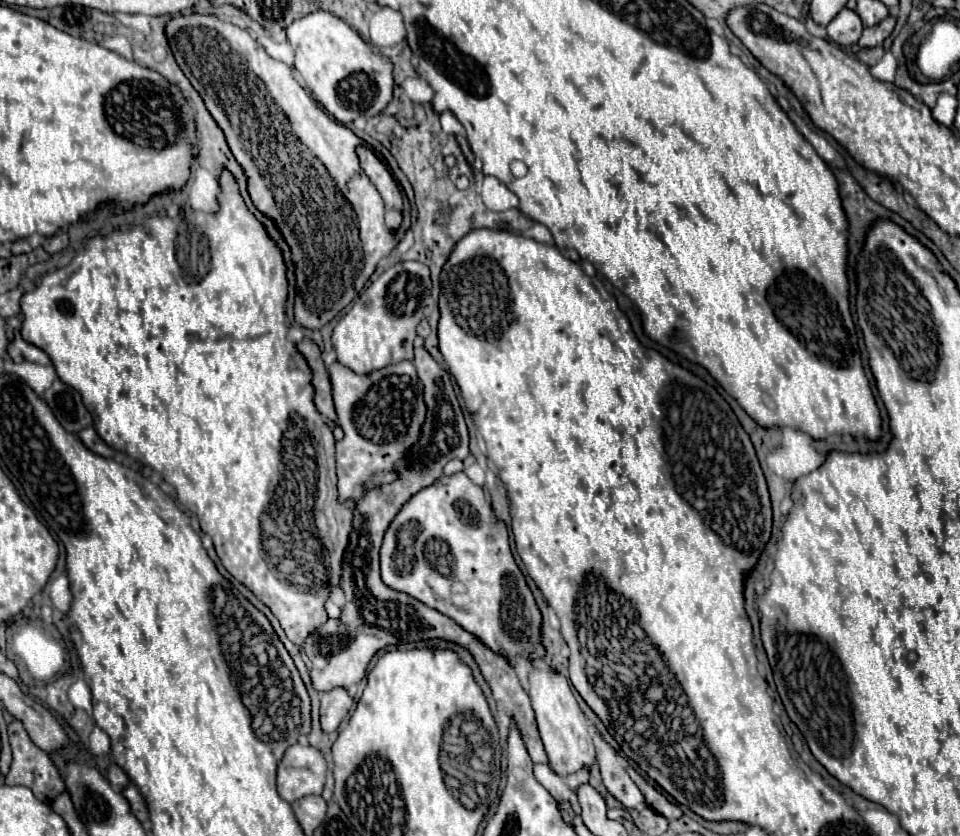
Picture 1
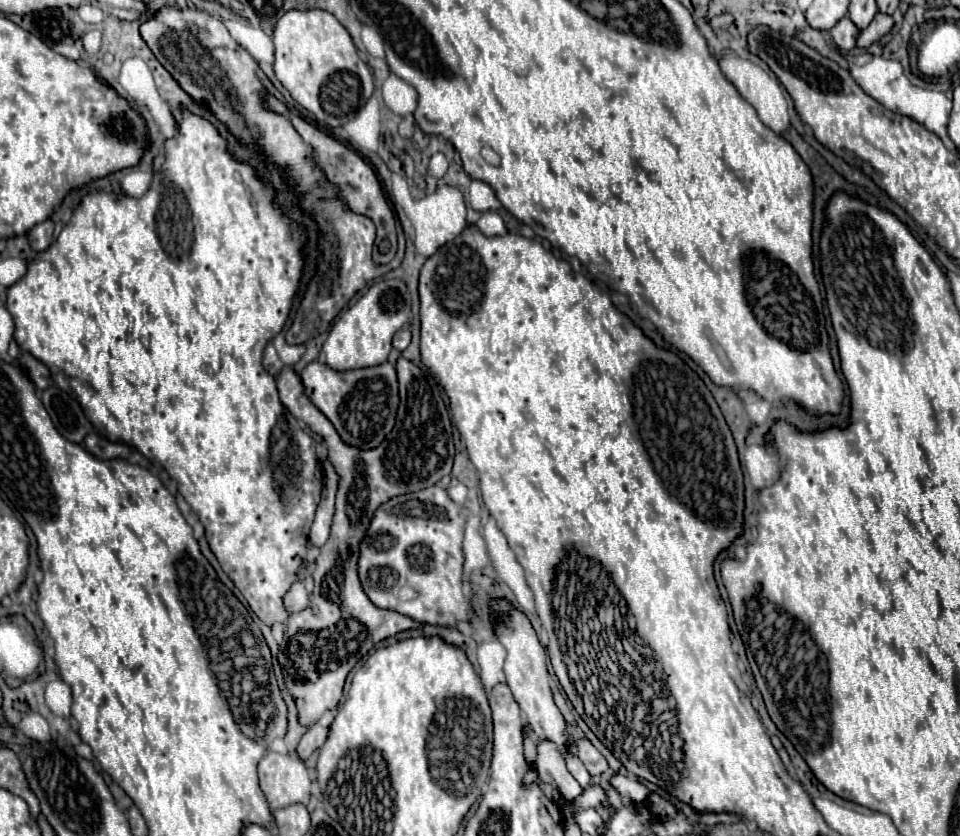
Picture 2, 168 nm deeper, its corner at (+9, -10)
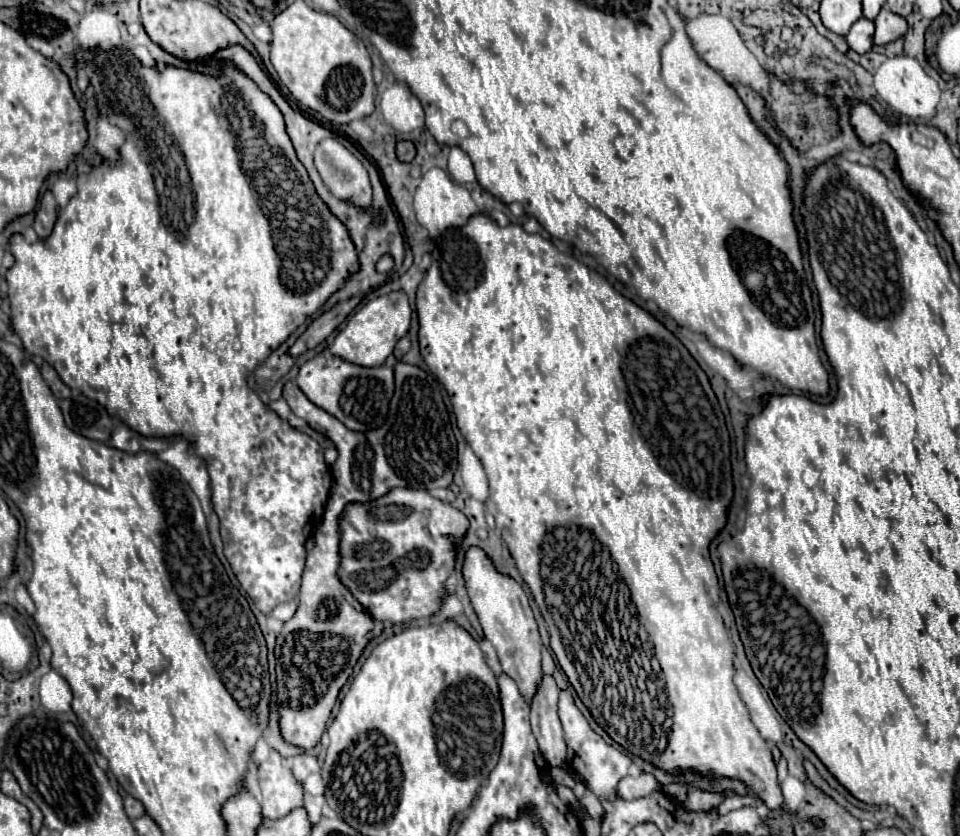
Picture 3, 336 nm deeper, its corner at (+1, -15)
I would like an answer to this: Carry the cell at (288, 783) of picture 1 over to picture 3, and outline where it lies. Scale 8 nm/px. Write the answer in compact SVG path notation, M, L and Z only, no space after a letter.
M270 751L268 759L258 767L258 783L262 789L262 815L280 819L296 807L304 807L304 787L278 751Z

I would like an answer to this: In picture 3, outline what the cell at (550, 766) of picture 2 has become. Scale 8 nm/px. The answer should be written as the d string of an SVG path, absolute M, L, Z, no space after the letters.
M544 675L540 691L530 701L532 707L530 723L532 723L532 733L548 765L568 769L566 743L562 739L562 725L558 719L558 695L560 689L556 687L556 681Z

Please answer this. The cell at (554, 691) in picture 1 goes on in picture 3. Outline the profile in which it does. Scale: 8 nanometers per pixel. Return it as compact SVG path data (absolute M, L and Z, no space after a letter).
M478 547L466 551L464 579L470 601L484 629L484 637L498 651L504 673L516 681L518 689L522 691L522 697L530 701L534 697L534 691L538 691L538 683L542 683L544 673L542 673L542 655L540 655L542 639L524 589L514 579L496 573L490 559Z

